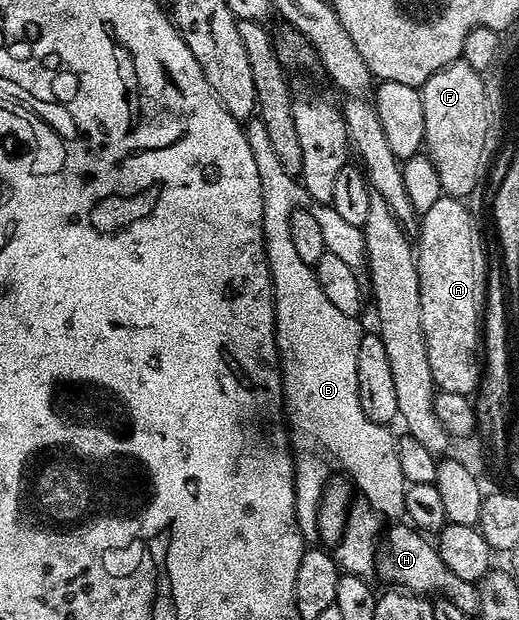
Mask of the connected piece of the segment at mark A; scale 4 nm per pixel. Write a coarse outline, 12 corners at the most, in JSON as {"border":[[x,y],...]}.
{"border":[[460,198],[420,215],[415,253],[438,391],[481,385],[485,246]]}

